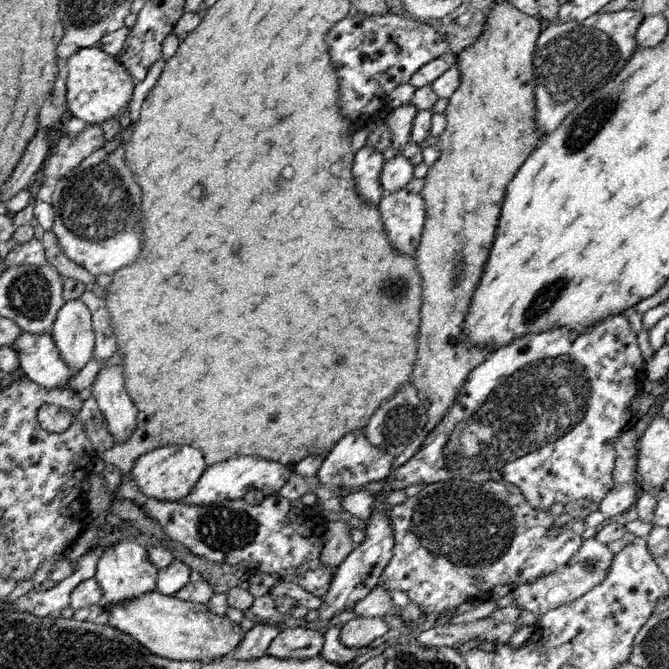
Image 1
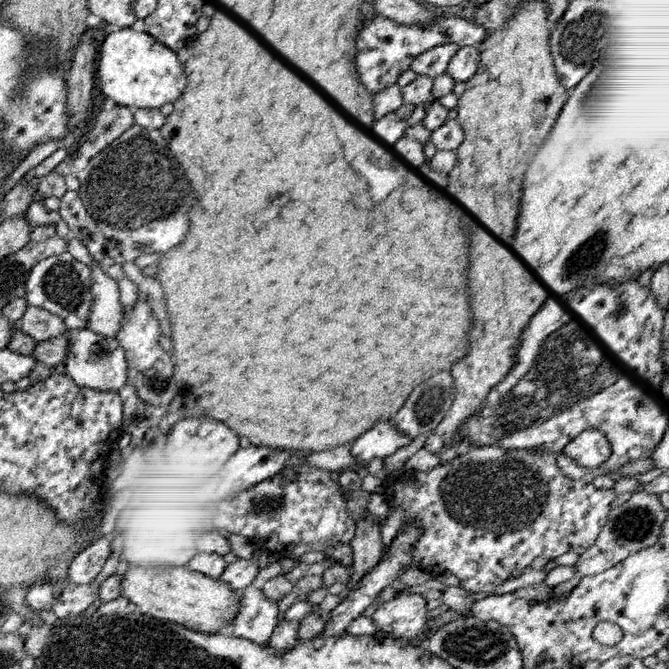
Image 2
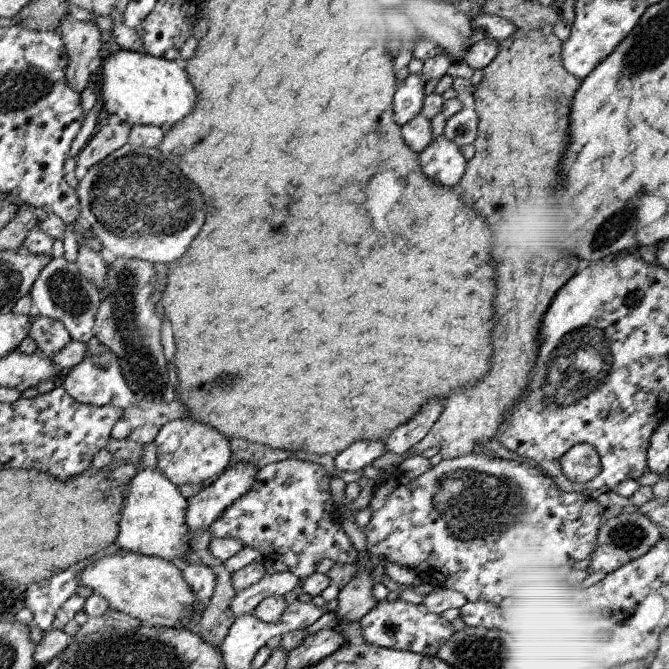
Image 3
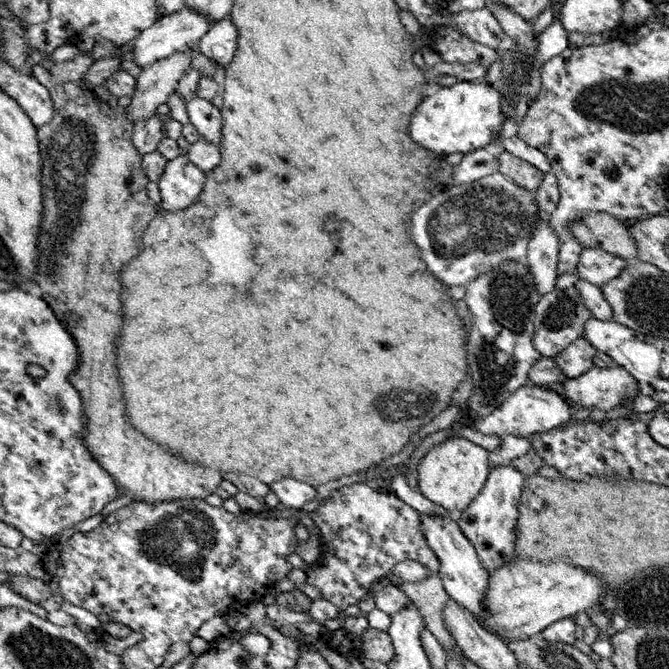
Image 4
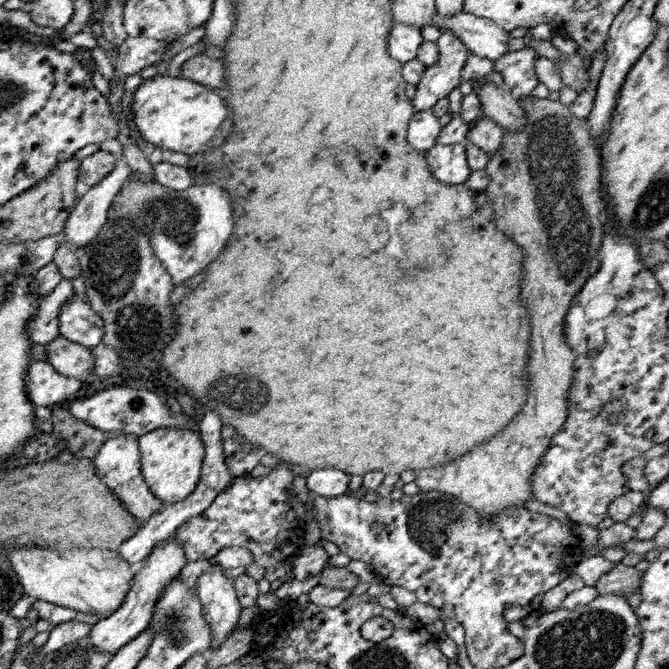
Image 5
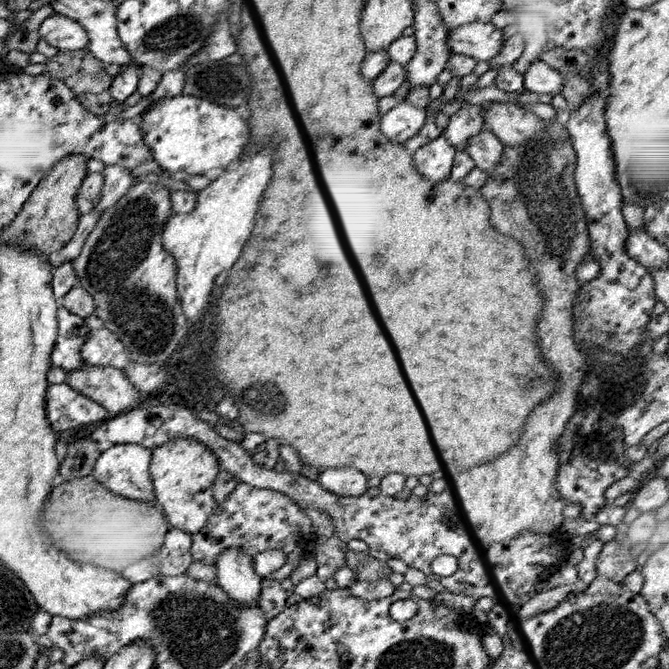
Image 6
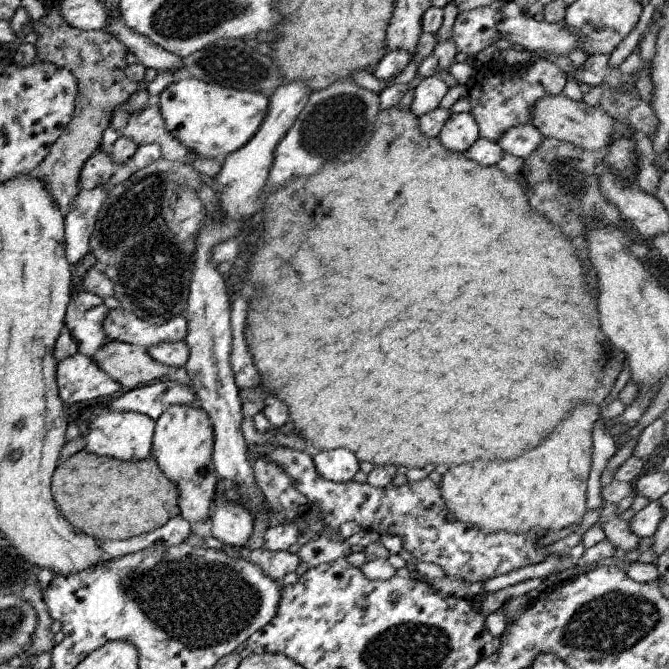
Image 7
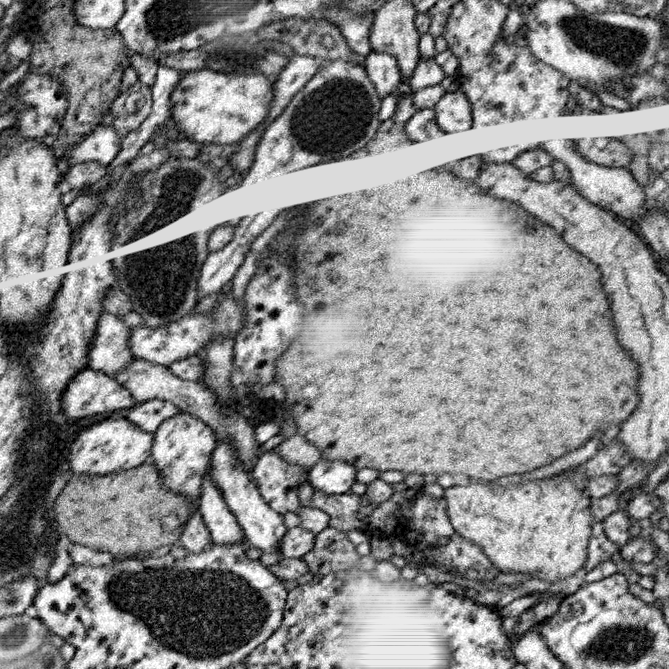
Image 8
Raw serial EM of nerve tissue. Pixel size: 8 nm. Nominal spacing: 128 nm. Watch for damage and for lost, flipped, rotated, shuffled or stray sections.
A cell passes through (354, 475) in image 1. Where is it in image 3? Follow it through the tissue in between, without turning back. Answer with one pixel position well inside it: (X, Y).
(362, 453)

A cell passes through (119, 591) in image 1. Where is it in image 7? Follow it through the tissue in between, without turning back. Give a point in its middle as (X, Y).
(126, 436)

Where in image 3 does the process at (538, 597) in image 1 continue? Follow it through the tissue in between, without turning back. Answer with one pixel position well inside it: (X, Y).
(630, 535)

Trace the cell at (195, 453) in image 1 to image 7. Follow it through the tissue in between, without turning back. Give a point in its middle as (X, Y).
(182, 446)

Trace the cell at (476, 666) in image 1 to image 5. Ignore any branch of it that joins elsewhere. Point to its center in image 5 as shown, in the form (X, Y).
(584, 658)

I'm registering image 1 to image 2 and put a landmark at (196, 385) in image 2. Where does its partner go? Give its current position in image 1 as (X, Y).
(163, 406)

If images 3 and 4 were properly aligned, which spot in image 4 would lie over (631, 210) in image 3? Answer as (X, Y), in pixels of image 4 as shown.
(1, 257)

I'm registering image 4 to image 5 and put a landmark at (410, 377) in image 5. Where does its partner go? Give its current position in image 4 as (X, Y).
(215, 392)

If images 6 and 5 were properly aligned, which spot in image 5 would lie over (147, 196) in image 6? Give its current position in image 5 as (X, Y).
(148, 183)

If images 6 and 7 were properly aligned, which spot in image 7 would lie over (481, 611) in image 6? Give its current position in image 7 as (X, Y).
(470, 599)

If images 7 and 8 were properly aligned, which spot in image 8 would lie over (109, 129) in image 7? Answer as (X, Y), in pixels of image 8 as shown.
(108, 124)

